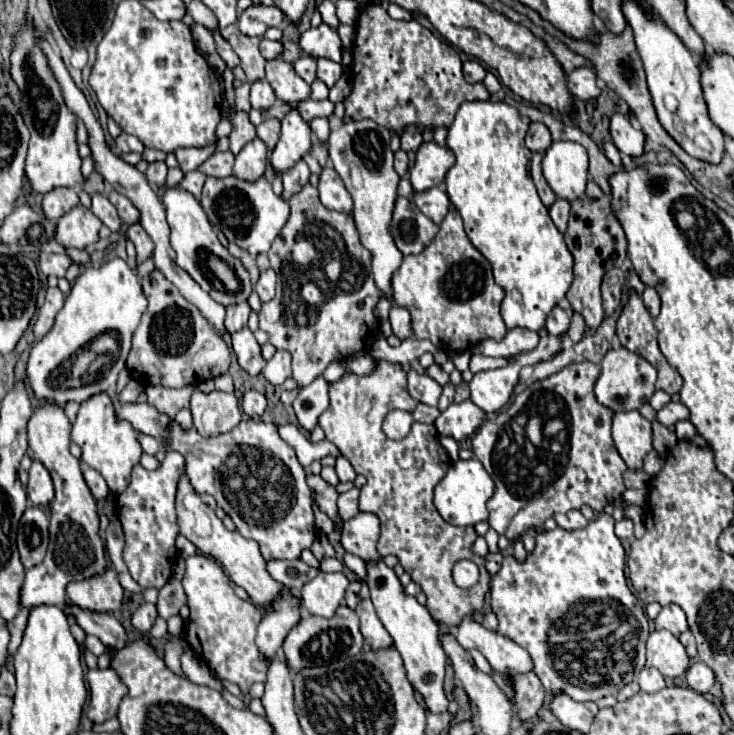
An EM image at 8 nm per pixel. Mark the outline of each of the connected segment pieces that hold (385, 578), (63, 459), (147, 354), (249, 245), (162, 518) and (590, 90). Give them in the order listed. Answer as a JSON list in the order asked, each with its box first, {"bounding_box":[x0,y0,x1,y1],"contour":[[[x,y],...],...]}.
[{"bounding_box":[367,562,449,714],"contour":[[[383,562],[379,564],[367,564],[367,586],[371,590],[371,600],[377,610],[379,620],[387,628],[389,636],[393,638],[393,646],[403,658],[407,680],[413,684],[413,688],[423,696],[425,708],[433,714],[447,712],[449,700],[443,692],[443,678],[445,678],[445,652],[439,640],[439,626],[431,618],[429,610],[421,606],[413,596],[405,596],[403,586],[399,584],[399,578],[391,568],[387,568]]]},{"bounding_box":[23,404,111,608],"contour":[[[43,404],[37,412],[33,412],[27,428],[29,448],[33,456],[49,470],[55,484],[55,500],[51,504],[51,520],[49,520],[49,548],[43,562],[31,570],[27,570],[27,584],[23,582],[23,606],[33,608],[39,604],[55,604],[59,608],[67,602],[67,584],[87,580],[103,574],[111,568],[107,560],[105,540],[99,532],[99,514],[97,502],[91,496],[83,474],[79,470],[79,460],[71,456],[71,424],[57,404]]]},{"bounding_box":[127,270,229,388],"contour":[[[153,270],[141,280],[149,306],[133,334],[133,346],[127,358],[131,376],[143,384],[161,384],[167,388],[183,388],[217,378],[229,368],[229,348],[201,312],[187,302],[181,292],[159,272]]]},{"bounding_box":[201,176,289,256],"contour":[[[209,176],[203,186],[201,206],[209,216],[209,222],[219,228],[229,242],[239,244],[251,256],[267,252],[271,242],[277,238],[285,222],[289,220],[289,204],[281,196],[277,196],[271,188],[271,182],[257,180],[255,184],[247,184],[235,176],[213,178]]]},{"bounding_box":[117,450,185,588],"contour":[[[167,450],[165,460],[161,462],[159,470],[145,470],[135,466],[131,482],[123,494],[117,496],[117,510],[119,522],[125,534],[123,546],[123,560],[141,588],[161,588],[171,578],[171,566],[177,558],[175,538],[179,534],[177,514],[175,514],[175,490],[177,480],[185,472],[183,456],[179,452]]]},{"bounding_box":[567,66,601,100],"contour":[[[581,66],[573,70],[567,76],[567,86],[573,92],[573,96],[579,100],[591,100],[601,94],[601,90],[597,88],[597,74],[589,66]]]}]

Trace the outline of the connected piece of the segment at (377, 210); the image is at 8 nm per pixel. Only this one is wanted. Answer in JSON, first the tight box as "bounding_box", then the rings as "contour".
{"bounding_box":[327,120,413,340],"contour":[[[347,120],[341,128],[331,132],[327,140],[327,150],[333,162],[333,168],[337,170],[337,174],[341,176],[341,180],[345,182],[345,188],[353,198],[355,226],[357,226],[361,244],[371,254],[375,284],[383,292],[383,296],[391,302],[389,322],[391,322],[393,334],[399,340],[407,340],[407,338],[413,340],[411,312],[405,306],[395,304],[393,288],[391,288],[391,278],[399,270],[403,262],[403,254],[395,246],[389,230],[389,222],[397,200],[397,184],[399,184],[399,174],[393,170],[393,150],[389,148],[389,130],[375,124],[373,120],[359,120],[359,122]]]}

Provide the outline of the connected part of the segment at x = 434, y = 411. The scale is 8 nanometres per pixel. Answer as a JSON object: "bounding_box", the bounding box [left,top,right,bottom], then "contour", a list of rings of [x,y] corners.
{"bounding_box":[411,404,439,424],"contour":[[[417,404],[417,408],[415,408],[415,412],[411,414],[413,416],[413,420],[417,420],[417,422],[423,422],[423,424],[433,424],[435,420],[437,420],[437,416],[439,416],[439,408],[433,408],[433,406],[427,406],[427,404]]]}

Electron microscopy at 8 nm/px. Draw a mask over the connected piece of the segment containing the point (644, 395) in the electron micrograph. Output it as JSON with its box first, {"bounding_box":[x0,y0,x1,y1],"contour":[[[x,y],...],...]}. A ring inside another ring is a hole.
{"bounding_box":[595,346,657,412],"contour":[[[623,346],[611,348],[601,362],[601,376],[595,382],[595,396],[603,406],[607,406],[615,412],[639,410],[643,404],[647,404],[651,400],[651,396],[655,392],[655,382],[657,382],[657,372],[647,360],[629,352]]]}

